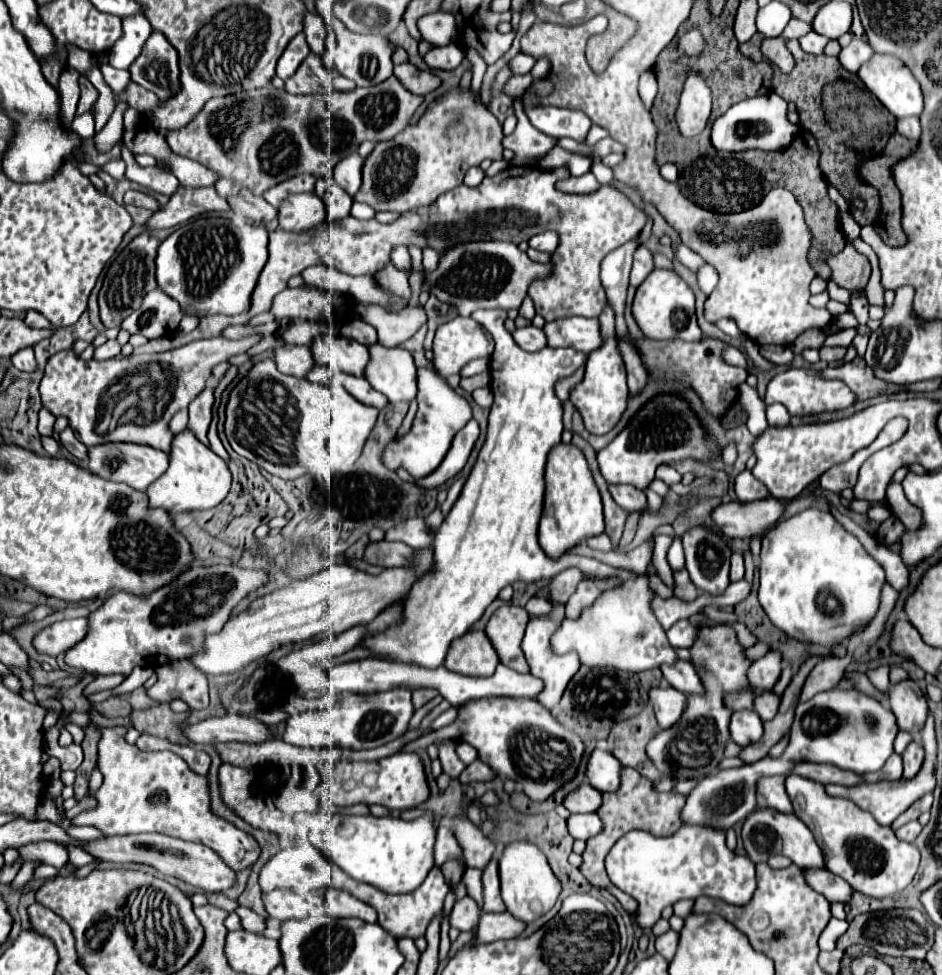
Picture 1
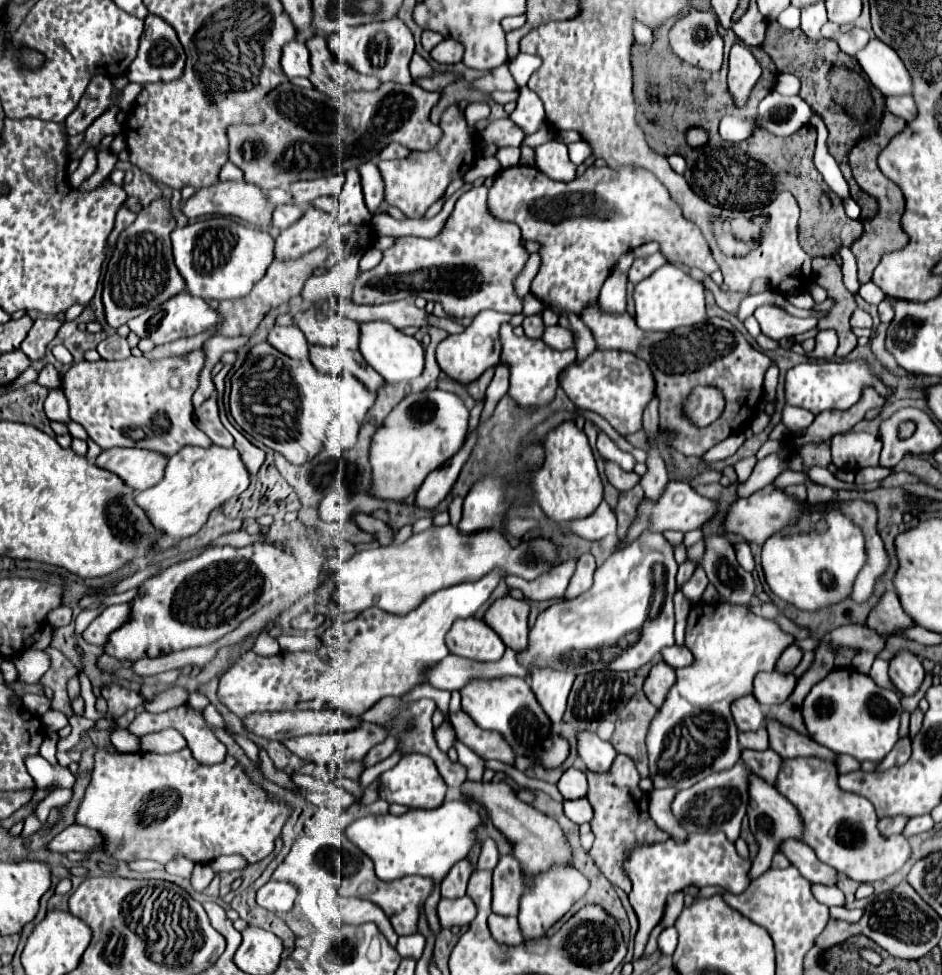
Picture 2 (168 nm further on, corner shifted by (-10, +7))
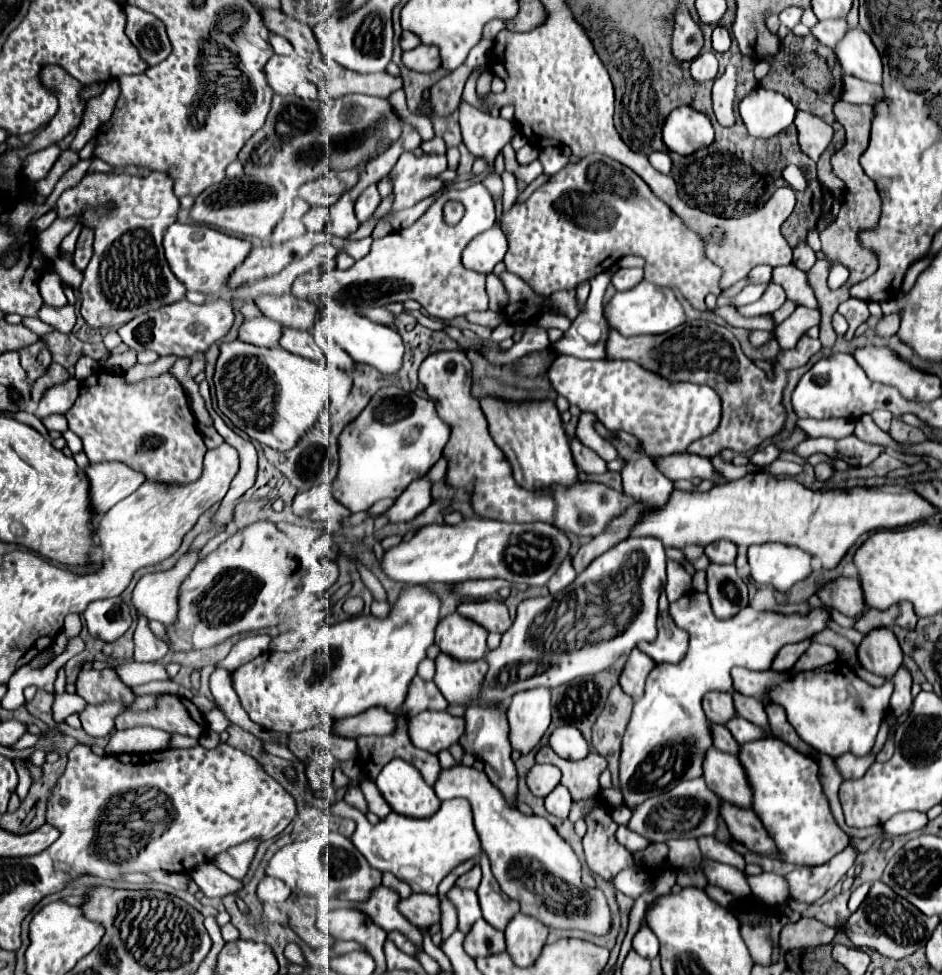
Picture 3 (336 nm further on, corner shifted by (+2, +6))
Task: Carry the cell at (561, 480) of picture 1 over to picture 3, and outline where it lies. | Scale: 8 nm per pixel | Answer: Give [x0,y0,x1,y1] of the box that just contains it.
[481,398,579,490]

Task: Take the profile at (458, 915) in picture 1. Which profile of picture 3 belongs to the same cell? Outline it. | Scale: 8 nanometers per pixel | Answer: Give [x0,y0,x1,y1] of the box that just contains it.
[399,894,441,930]

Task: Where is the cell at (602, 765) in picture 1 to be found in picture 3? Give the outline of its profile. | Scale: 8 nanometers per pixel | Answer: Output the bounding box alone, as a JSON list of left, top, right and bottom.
[549,726,589,760]

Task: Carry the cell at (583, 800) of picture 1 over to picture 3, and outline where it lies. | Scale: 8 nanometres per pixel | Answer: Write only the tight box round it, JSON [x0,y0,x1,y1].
[527,764,561,796]

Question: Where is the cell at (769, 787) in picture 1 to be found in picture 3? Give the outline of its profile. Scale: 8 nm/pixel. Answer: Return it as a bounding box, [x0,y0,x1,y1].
[713,724,741,756]

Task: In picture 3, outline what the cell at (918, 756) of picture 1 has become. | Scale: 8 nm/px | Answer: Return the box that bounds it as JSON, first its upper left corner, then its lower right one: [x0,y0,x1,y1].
[891,666,913,716]

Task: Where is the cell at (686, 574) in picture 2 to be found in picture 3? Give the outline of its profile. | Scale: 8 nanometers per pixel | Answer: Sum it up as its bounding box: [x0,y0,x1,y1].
[637,589,687,662]

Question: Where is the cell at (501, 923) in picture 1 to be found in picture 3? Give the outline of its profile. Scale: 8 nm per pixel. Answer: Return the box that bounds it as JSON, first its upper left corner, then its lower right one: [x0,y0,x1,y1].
[463,920,505,958]

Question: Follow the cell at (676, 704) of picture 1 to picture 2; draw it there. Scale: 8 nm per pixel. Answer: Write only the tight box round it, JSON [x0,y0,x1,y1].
[643,661,675,707]

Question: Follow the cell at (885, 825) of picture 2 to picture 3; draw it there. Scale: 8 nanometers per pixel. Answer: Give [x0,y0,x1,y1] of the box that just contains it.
[787,844,859,904]

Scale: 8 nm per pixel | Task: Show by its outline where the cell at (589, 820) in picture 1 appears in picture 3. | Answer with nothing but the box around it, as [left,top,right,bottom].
[545,786,573,818]

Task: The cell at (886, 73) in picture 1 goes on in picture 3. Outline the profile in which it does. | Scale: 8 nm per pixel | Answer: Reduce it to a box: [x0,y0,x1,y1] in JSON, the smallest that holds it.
[835,28,883,84]

